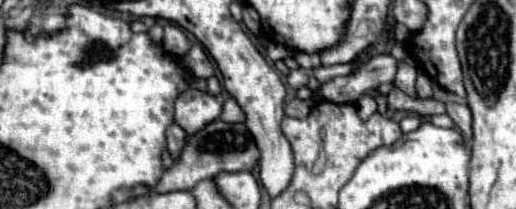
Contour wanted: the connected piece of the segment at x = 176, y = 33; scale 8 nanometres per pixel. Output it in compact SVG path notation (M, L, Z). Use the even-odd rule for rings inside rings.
M167 24L165 26L163 48L165 48L165 52L175 54L175 56L185 56L189 52L189 40L177 24Z

